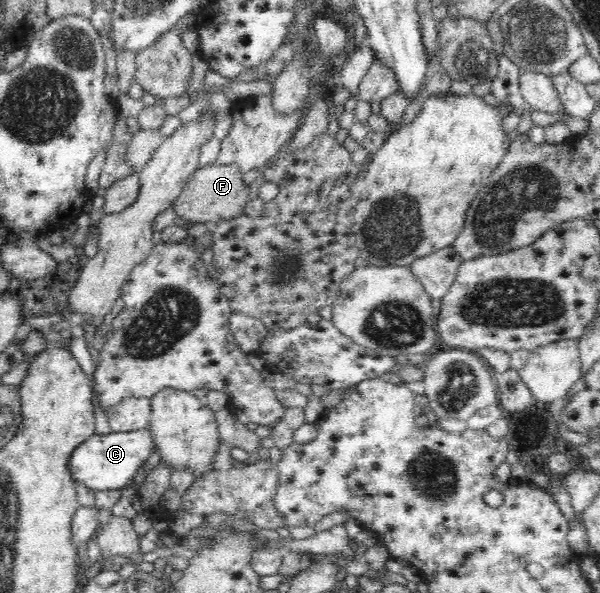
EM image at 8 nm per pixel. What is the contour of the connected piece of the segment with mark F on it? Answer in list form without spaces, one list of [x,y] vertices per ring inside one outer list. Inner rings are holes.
[[[212,163],[195,170],[191,180],[184,184],[179,196],[171,204],[176,216],[189,224],[203,222],[211,227],[239,216],[245,210],[250,196],[250,185],[243,180],[243,173],[237,163],[223,166]]]

